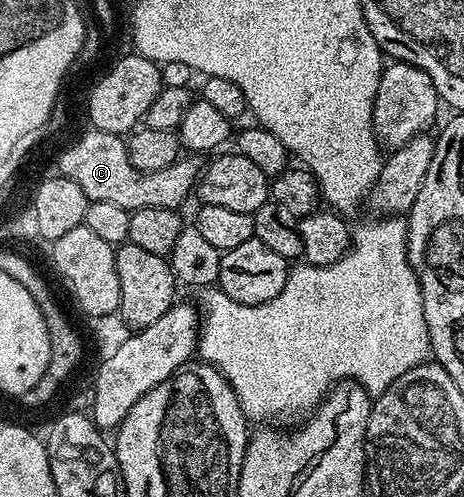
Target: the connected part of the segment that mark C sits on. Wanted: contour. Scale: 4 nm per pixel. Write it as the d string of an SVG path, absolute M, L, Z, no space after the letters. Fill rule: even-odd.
M89 130L67 145L66 157L56 164L57 171L66 176L91 200L112 202L116 206L128 209L136 208L172 208L181 209L196 188L200 175L200 164L197 159L180 158L172 166L155 172L141 172L132 166L128 158L126 140L111 132Z

